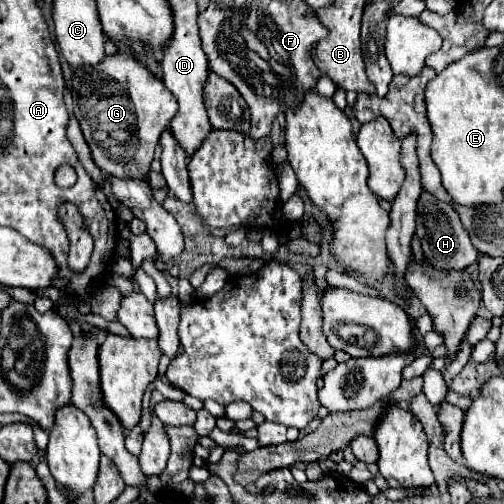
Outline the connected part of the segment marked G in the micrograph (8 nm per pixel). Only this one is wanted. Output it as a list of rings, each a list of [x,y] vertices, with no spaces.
[[[129,51],[105,57],[103,63],[99,63],[97,67],[77,69],[71,87],[73,87],[73,117],[79,121],[85,141],[91,149],[93,161],[101,169],[101,173],[105,177],[119,177],[119,179],[125,177],[147,179],[159,137],[165,129],[169,129],[169,123],[179,109],[173,93],[161,81],[157,81],[143,63],[139,63],[133,55],[129,55]]]

